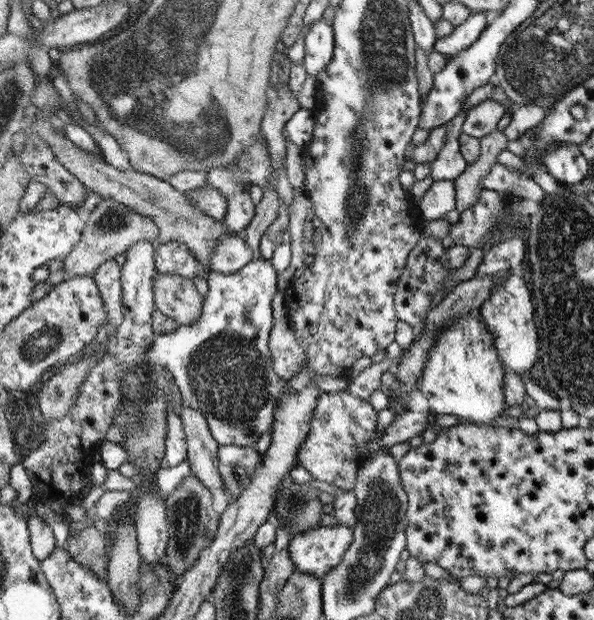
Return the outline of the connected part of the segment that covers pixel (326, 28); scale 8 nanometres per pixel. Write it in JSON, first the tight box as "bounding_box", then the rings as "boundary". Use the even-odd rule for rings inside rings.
{"bounding_box":[303,19,335,76],"boundary":[[[325,19],[317,20],[310,25],[305,34],[303,67],[307,74],[317,76],[332,60],[335,36],[333,26]]]}

